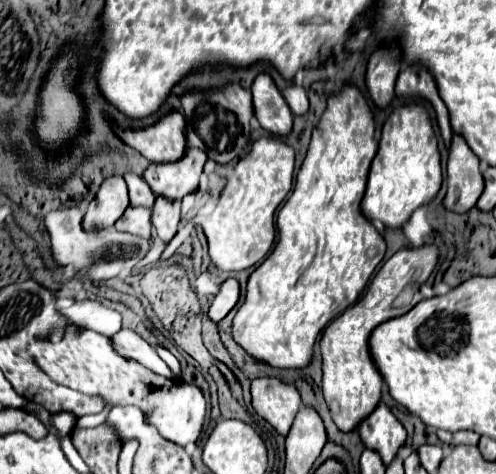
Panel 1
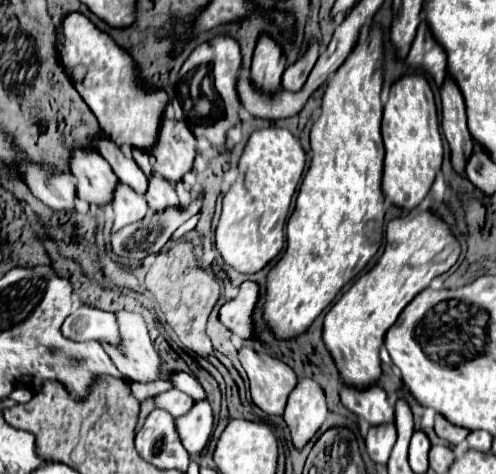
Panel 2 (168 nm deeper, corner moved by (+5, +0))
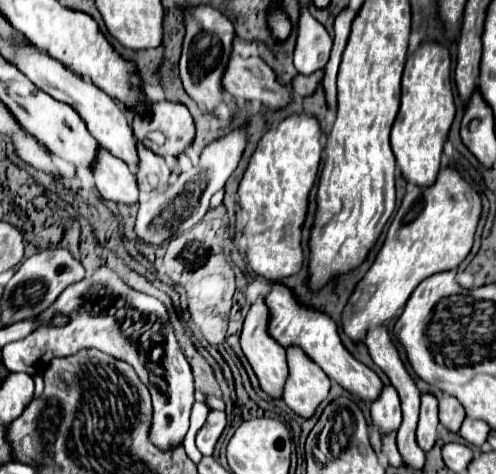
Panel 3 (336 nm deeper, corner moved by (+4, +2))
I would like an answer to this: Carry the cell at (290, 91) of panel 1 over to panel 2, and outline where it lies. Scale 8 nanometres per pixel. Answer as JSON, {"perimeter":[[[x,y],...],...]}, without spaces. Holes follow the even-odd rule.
{"perimeter":[[[311,39],[305,55],[299,57],[293,65],[289,65],[289,67],[285,69],[281,85],[283,85],[285,89],[289,89],[289,91],[299,91],[299,89],[305,85],[307,75],[311,73],[317,57],[319,57],[319,41],[317,41],[317,39]]]}

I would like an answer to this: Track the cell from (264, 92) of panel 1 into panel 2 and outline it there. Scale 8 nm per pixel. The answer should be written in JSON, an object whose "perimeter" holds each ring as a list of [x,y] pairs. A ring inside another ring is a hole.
{"perimeter":[[[263,33],[257,41],[253,53],[253,65],[251,65],[251,79],[255,81],[255,85],[261,87],[263,91],[271,91],[271,93],[279,91],[285,65],[287,59],[279,43],[271,39],[267,33]]]}

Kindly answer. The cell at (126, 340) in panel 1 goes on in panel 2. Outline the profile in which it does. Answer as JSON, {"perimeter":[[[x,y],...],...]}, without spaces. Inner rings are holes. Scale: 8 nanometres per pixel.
{"perimeter":[[[81,305],[75,309],[61,325],[61,333],[71,339],[71,341],[97,341],[97,339],[107,339],[111,343],[119,341],[117,339],[117,321],[113,313],[107,311],[97,311],[91,307]]]}

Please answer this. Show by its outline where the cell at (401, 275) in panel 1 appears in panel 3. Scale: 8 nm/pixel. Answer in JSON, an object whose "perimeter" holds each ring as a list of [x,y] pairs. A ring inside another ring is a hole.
{"perimeter":[[[442,169],[436,183],[428,189],[408,185],[376,261],[358,281],[346,307],[342,309],[344,335],[354,343],[364,341],[372,327],[398,317],[412,291],[426,277],[456,269],[472,249],[480,209],[478,191],[470,187],[454,169]]]}

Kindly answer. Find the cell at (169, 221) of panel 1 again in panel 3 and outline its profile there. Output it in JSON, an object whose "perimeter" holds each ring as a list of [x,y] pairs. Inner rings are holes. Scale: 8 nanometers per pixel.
{"perimeter":[[[138,145],[138,155],[140,155],[140,167],[138,167],[138,187],[146,193],[164,189],[168,187],[168,177],[170,169],[162,157],[156,157],[150,149],[144,149]]]}

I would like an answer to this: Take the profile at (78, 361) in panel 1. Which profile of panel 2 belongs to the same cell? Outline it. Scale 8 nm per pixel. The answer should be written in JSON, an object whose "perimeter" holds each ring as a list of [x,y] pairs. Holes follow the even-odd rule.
{"perimeter":[[[197,401],[187,415],[177,419],[181,443],[191,455],[201,453],[209,443],[209,437],[213,433],[213,421],[213,411],[207,401]]]}

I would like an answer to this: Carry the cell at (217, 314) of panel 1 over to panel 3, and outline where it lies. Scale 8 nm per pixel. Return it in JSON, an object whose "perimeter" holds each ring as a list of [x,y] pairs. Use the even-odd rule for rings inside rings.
{"perimeter":[[[272,283],[272,289],[266,293],[264,303],[268,307],[270,319],[268,319],[268,335],[280,343],[282,347],[300,347],[316,365],[320,365],[320,369],[334,381],[338,381],[346,391],[350,391],[352,395],[358,395],[362,401],[376,401],[384,389],[384,383],[380,381],[380,377],[368,369],[366,365],[362,365],[360,361],[356,361],[342,345],[340,335],[338,335],[338,325],[324,313],[306,309],[302,305],[296,303],[294,295],[290,293],[288,287],[284,287],[282,283]]]}

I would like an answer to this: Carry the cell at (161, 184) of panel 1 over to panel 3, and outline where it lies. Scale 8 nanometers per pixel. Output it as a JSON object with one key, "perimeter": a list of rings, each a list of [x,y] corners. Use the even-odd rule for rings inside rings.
{"perimeter":[[[180,103],[150,105],[148,117],[134,117],[134,137],[160,157],[180,157],[194,139],[194,119]]]}

